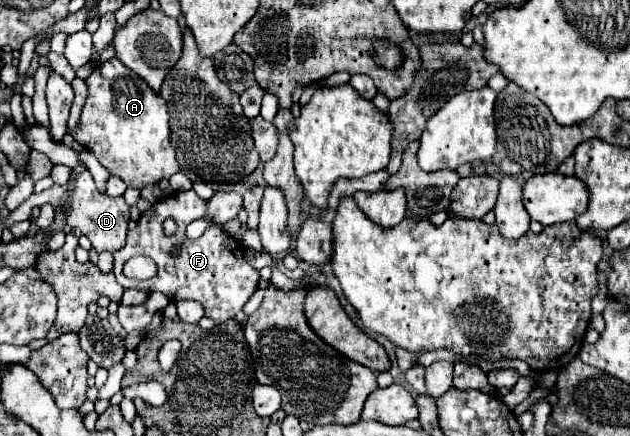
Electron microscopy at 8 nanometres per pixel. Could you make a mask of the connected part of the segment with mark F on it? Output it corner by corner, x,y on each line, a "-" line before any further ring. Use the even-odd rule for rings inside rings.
175,191
167,195
165,199
153,203
147,211
143,211
141,219
137,221
137,227
127,233
127,243
123,249
115,253
115,277
123,285
123,288
141,289
147,293
159,291
167,295
171,301
181,299
195,299
203,305
205,317
211,317
217,325
225,323
227,319
233,319
247,299
253,295
253,291
259,285
259,271
247,263
241,251
241,243
233,237
229,237
223,229
209,227
199,239
189,239
185,235
185,227
203,217
207,213
207,199
201,199
195,191
-
167,217
173,217
177,221
177,231
173,235
163,233
163,221
-
131,255
147,255
157,263
157,275
145,281
127,279
121,271
125,261

